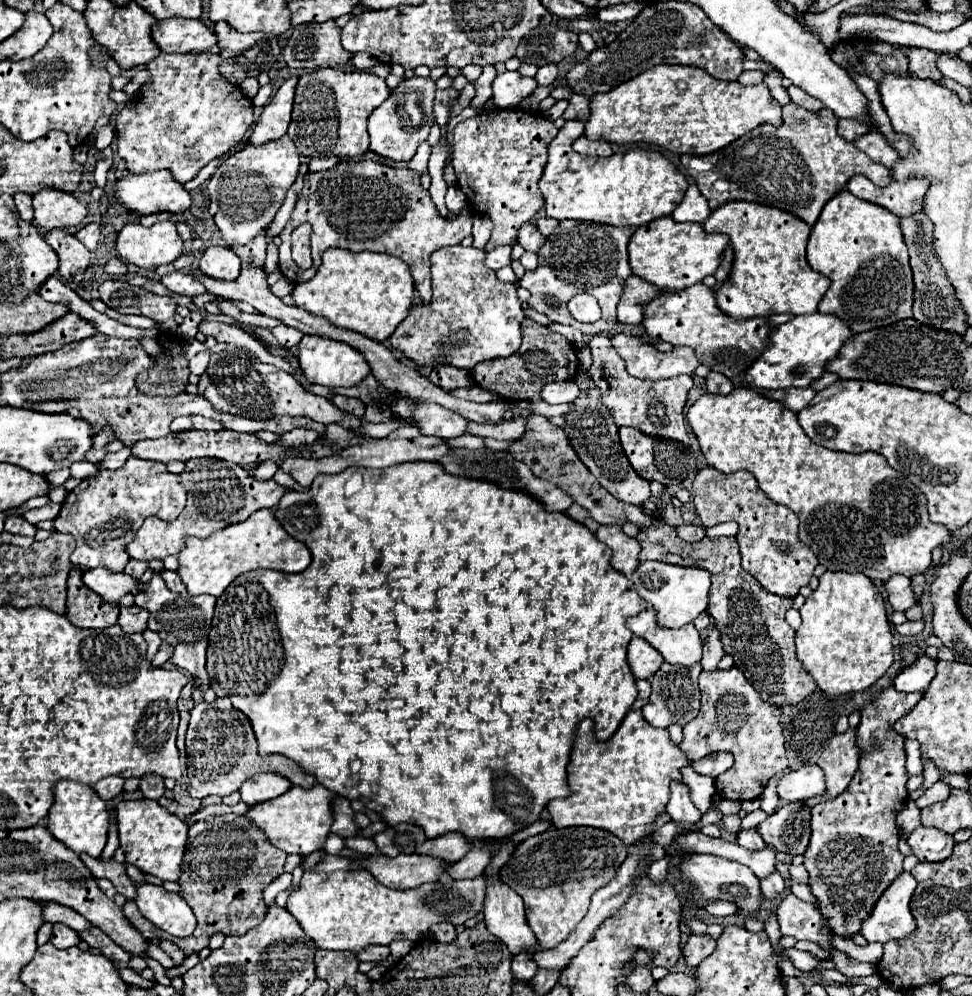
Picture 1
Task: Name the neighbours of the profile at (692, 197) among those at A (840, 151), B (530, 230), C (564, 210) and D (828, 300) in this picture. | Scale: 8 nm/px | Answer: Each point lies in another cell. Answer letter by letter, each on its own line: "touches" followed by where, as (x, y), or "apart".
A: touches (703, 195)
B: apart
C: touches (682, 200)
D: apart

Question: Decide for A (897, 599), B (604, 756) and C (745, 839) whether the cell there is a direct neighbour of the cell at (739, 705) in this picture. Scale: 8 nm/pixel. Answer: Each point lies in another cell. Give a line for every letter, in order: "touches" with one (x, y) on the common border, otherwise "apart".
A: apart
B: touches (684, 753)
C: apart

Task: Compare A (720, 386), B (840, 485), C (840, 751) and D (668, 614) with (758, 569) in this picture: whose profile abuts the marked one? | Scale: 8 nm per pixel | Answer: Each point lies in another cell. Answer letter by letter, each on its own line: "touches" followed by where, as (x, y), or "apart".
A: apart
B: touches (773, 502)
C: apart
D: apart

